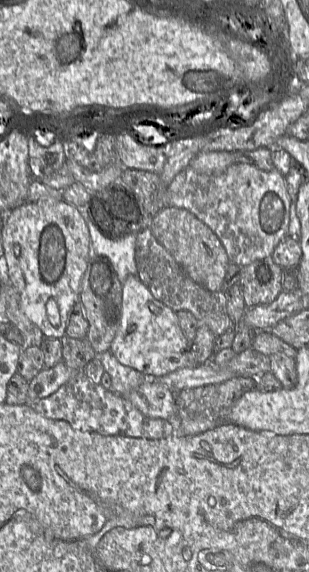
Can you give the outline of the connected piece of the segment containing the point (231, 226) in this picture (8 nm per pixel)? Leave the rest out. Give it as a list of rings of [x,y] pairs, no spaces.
[[[233,163],[219,174],[204,174],[190,166],[180,171],[167,186],[168,206],[186,209],[206,224],[219,238],[231,263],[246,266],[272,255],[280,240],[287,235],[290,221],[290,196],[285,176],[275,168],[263,171],[247,163]]]

